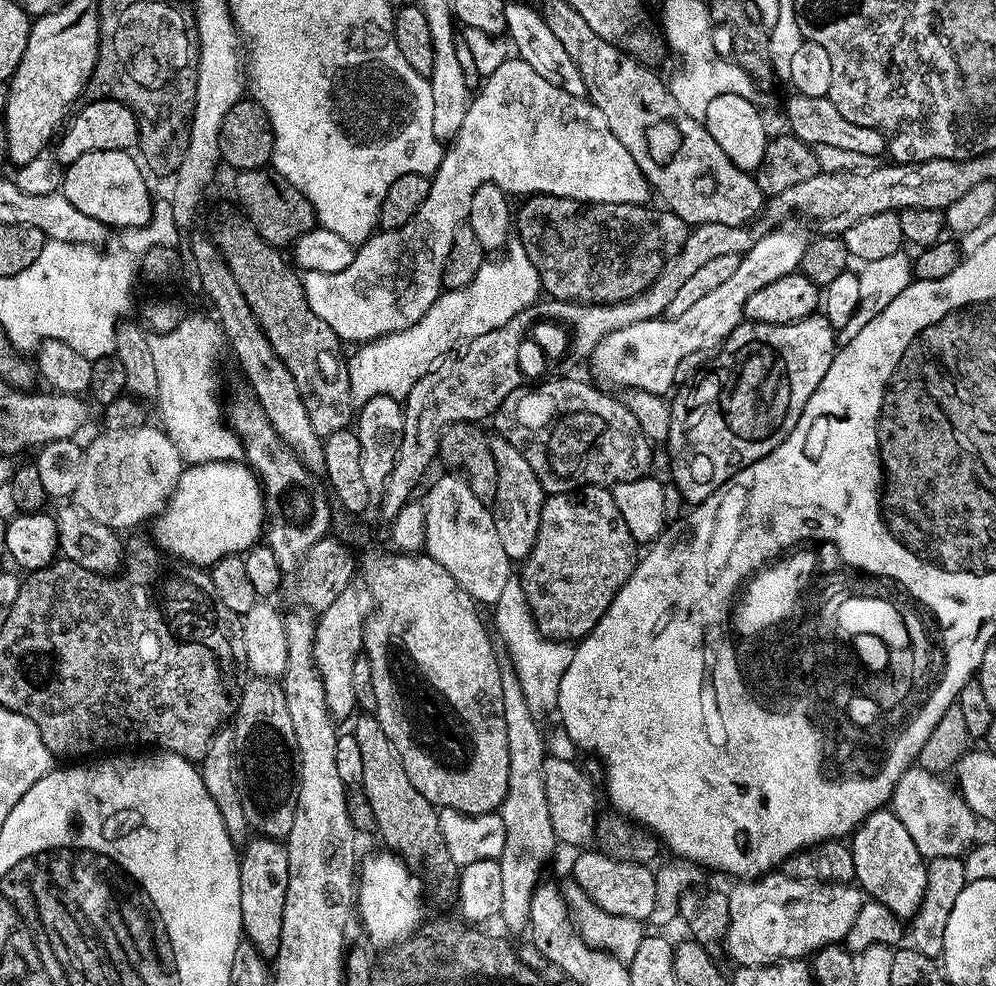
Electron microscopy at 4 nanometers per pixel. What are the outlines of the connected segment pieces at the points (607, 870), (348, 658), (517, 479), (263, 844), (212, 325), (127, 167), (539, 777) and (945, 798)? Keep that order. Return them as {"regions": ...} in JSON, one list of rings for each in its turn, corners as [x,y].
{"regions":[[[[584,850],[579,854],[581,856],[572,864],[570,876],[578,882],[578,886],[582,886],[582,890],[586,890],[586,894],[590,894],[595,904],[610,914],[648,922],[656,908],[656,880],[652,877],[653,869],[649,865],[633,860],[618,862],[598,850]]],[[[352,586],[344,589],[324,612],[319,613],[312,643],[314,666],[324,683],[328,712],[334,718],[351,717],[357,711],[354,698],[354,662],[361,656],[364,646],[366,608],[365,605],[360,605],[355,590]]],[[[499,434],[490,439],[490,450],[494,454],[494,466],[498,468],[498,484],[491,502],[494,530],[506,549],[509,560],[522,562],[530,554],[538,538],[538,522],[542,518],[542,506],[546,499],[544,487],[538,482],[538,474],[530,470],[530,462],[506,437]]],[[[256,834],[243,845],[239,857],[238,898],[242,902],[243,935],[263,956],[275,957],[282,934],[282,910],[286,910],[286,886],[290,870],[287,847],[279,840]]],[[[196,312],[193,316],[185,315],[176,321],[176,325],[152,340],[154,366],[158,369],[158,405],[160,420],[165,434],[178,446],[178,454],[185,465],[240,460],[244,454],[244,445],[240,437],[232,431],[222,415],[222,404],[216,397],[216,359],[220,356],[220,347],[225,347],[224,331],[211,315],[203,316]]],[[[98,150],[82,154],[64,168],[62,191],[64,197],[82,210],[82,214],[90,214],[90,218],[105,226],[140,228],[147,225],[154,215],[154,199],[148,193],[143,175],[145,173],[135,155],[118,150]]],[[[504,666],[500,669],[502,684],[502,705],[506,720],[506,741],[509,750],[510,770],[506,796],[498,809],[502,818],[502,826],[506,826],[506,846],[502,846],[500,855],[500,873],[502,874],[502,906],[499,919],[504,919],[504,924],[512,932],[524,932],[530,918],[530,902],[538,885],[541,883],[540,871],[548,864],[552,851],[558,848],[558,841],[554,829],[550,824],[549,807],[546,802],[546,792],[543,782],[543,766],[546,759],[546,736],[538,725],[537,717],[530,714],[526,706],[526,698],[522,698],[522,686],[518,686],[518,678],[511,667]]],[[[919,766],[907,768],[898,778],[892,791],[890,811],[906,826],[914,846],[928,860],[934,858],[963,857],[973,845],[977,843],[976,824],[978,818],[970,810],[970,806],[952,792],[948,785],[943,784],[941,777],[934,772],[922,770]]]]}

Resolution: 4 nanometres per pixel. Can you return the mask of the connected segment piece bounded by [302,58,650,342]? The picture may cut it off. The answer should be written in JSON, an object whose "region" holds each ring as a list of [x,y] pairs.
{"region":[[[509,58],[506,62],[502,62],[502,66],[498,66],[498,70],[494,70],[494,74],[487,76],[475,95],[469,99],[466,118],[462,118],[462,127],[459,128],[455,138],[445,147],[442,162],[430,179],[432,181],[430,194],[426,194],[426,202],[422,202],[422,206],[418,206],[418,210],[414,214],[414,218],[410,218],[410,222],[406,222],[401,228],[380,230],[369,236],[363,244],[355,249],[351,262],[334,274],[326,274],[325,272],[303,273],[306,302],[310,306],[310,310],[314,314],[318,314],[318,318],[322,318],[322,322],[326,322],[326,326],[330,326],[330,330],[334,330],[334,334],[339,336],[341,341],[367,342],[377,340],[379,336],[388,336],[392,332],[414,328],[427,317],[430,306],[440,297],[442,291],[440,279],[444,273],[444,263],[452,245],[452,235],[455,234],[458,225],[467,221],[470,198],[474,194],[474,190],[478,190],[478,186],[493,184],[512,198],[515,198],[515,196],[527,198],[539,194],[542,196],[561,196],[567,200],[580,200],[583,204],[647,205],[649,203],[648,196],[650,197],[648,181],[645,180],[642,170],[638,170],[634,158],[630,158],[630,150],[626,150],[626,146],[622,146],[622,142],[618,142],[618,138],[614,138],[610,126],[606,126],[606,118],[602,118],[602,110],[598,110],[598,106],[594,106],[591,100],[583,96],[566,94],[566,90],[562,90],[556,84],[546,82],[546,78],[542,78],[542,74],[530,70],[530,66],[526,66],[526,62],[519,58]]]}

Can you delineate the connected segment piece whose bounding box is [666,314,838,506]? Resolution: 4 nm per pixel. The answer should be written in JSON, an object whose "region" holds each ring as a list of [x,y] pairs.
{"region":[[[813,314],[793,324],[753,324],[751,322],[742,322],[725,338],[723,344],[715,349],[714,355],[709,359],[708,363],[699,372],[695,372],[685,384],[675,389],[674,395],[670,400],[670,430],[668,431],[666,447],[668,447],[668,460],[672,463],[672,480],[676,483],[676,488],[680,491],[681,498],[688,503],[688,506],[701,504],[707,496],[714,494],[714,490],[721,488],[734,473],[746,466],[750,466],[754,462],[758,462],[758,458],[770,454],[770,450],[774,450],[787,438],[790,430],[794,430],[794,426],[798,422],[798,418],[802,414],[810,394],[814,394],[814,390],[818,390],[818,382],[822,382],[822,378],[826,378],[826,370],[830,370],[830,362],[836,357],[837,351],[837,333],[830,326],[828,319],[822,314]]]}

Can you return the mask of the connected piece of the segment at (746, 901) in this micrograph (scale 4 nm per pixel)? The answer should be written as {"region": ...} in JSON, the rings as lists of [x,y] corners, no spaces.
{"region":[[[782,870],[733,884],[728,892],[728,929],[722,944],[728,947],[729,958],[745,968],[799,960],[830,944],[840,944],[866,901],[855,883],[810,882],[790,878]]]}

